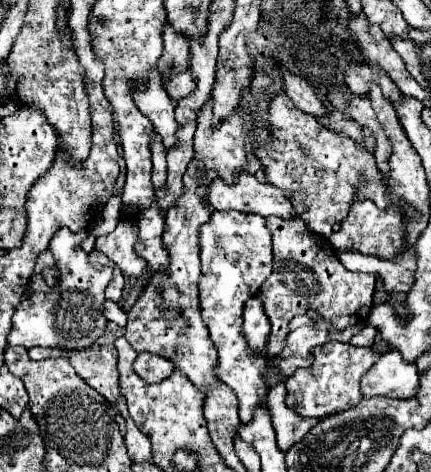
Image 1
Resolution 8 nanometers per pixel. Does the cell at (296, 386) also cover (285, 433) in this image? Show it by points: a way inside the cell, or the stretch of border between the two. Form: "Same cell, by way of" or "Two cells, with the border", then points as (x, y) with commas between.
Two cells, with the border (285, 383), (286, 406), (290, 408), (290, 410), (293, 410), (296, 414), (298, 414), (298, 416), (301, 416), (302, 418), (318, 417), (321, 419)

